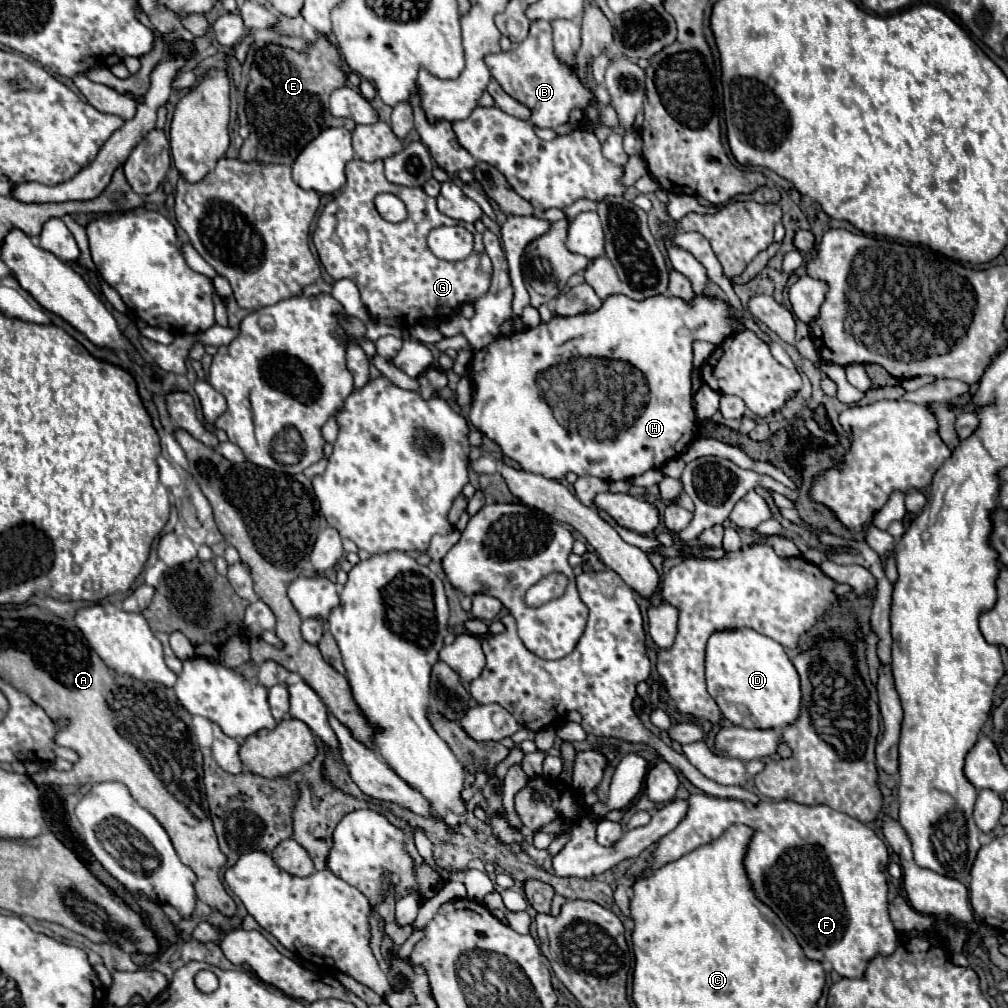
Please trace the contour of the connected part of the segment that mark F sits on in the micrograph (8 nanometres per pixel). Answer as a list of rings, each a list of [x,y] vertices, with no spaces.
[[[704,792],[690,794],[688,800],[688,816],[668,836],[656,842],[650,860],[650,870],[658,870],[660,866],[678,860],[694,848],[720,838],[722,832],[732,824],[750,826],[754,830],[754,836],[750,838],[746,848],[744,870],[752,892],[760,902],[774,910],[782,924],[796,936],[802,952],[810,960],[828,960],[842,978],[862,978],[868,962],[872,962],[876,956],[894,954],[900,938],[888,916],[888,850],[884,842],[866,824],[828,806],[802,806],[790,800],[760,802],[752,808],[746,808],[740,800],[714,798]]]

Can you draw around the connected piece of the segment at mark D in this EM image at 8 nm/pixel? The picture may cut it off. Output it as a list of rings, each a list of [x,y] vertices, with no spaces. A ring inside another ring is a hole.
[[[724,630],[712,634],[706,648],[706,684],[722,714],[744,728],[784,728],[800,716],[800,678],[784,648],[756,630]]]

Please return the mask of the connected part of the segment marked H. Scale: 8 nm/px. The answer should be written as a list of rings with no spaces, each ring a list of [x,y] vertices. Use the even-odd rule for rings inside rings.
[[[610,296],[604,300],[602,308],[588,314],[578,316],[554,316],[548,324],[540,324],[536,328],[520,330],[508,336],[498,336],[492,344],[486,348],[474,352],[470,362],[470,378],[474,382],[474,396],[470,406],[470,422],[490,440],[494,440],[506,456],[516,460],[522,470],[536,472],[544,478],[562,480],[568,472],[574,472],[578,476],[598,476],[602,480],[630,480],[634,476],[644,474],[650,468],[660,468],[666,460],[678,456],[686,450],[686,446],[696,436],[696,414],[692,408],[692,342],[694,340],[708,340],[712,344],[720,344],[728,334],[734,332],[738,322],[734,322],[728,314],[728,306],[718,298],[700,296],[694,298],[692,304],[684,304],[684,300],[676,300],[674,296],[652,296],[648,300],[636,302],[628,296]],[[630,378],[630,390],[608,390],[614,386],[628,386]]]

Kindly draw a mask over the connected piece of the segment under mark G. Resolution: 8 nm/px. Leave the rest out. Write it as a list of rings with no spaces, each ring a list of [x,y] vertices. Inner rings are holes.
[[[356,158],[356,160],[348,162],[346,164],[346,186],[342,188],[340,196],[335,196],[334,200],[325,206],[320,215],[317,221],[317,229],[312,236],[314,246],[318,250],[320,262],[324,262],[326,272],[334,280],[348,278],[358,286],[364,306],[368,308],[370,316],[380,324],[404,328],[404,326],[416,326],[424,320],[442,322],[442,320],[450,318],[464,302],[472,302],[472,300],[484,296],[484,292],[488,292],[488,280],[492,276],[492,264],[490,264],[490,260],[484,252],[482,234],[474,230],[473,224],[452,220],[448,216],[440,214],[438,208],[436,208],[436,200],[430,198],[422,188],[406,188],[406,186],[390,184],[384,176],[384,164],[380,160],[364,162],[364,160]],[[382,192],[392,192],[392,194],[400,196],[400,200],[404,200],[404,204],[408,208],[408,218],[404,222],[390,224],[390,222],[382,220],[382,216],[378,214],[378,210],[374,206],[374,198]],[[456,224],[468,228],[474,234],[474,250],[472,250],[470,258],[460,260],[460,262],[438,260],[428,250],[426,236],[432,228],[455,226]],[[324,254],[328,254],[328,258],[330,258],[328,262],[324,260]]]

